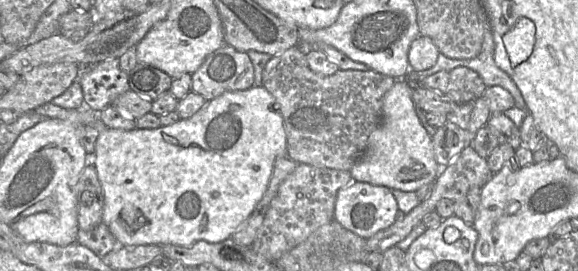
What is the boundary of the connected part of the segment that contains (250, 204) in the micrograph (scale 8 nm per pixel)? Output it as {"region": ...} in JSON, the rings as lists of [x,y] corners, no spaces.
{"region":[[[252,86],[247,90],[226,91],[212,100],[206,101],[201,109],[191,117],[158,128],[134,128],[131,130],[110,128],[102,121],[101,111],[93,110],[84,100],[82,105],[75,109],[66,109],[52,102],[47,102],[38,106],[34,111],[48,118],[69,121],[75,125],[92,126],[99,130],[100,133],[95,142],[95,167],[104,193],[102,222],[109,228],[116,241],[125,246],[174,244],[187,247],[199,240],[217,243],[232,237],[239,225],[253,212],[263,197],[273,172],[275,160],[280,155],[287,155],[287,141],[282,114],[274,96],[264,86]]]}

